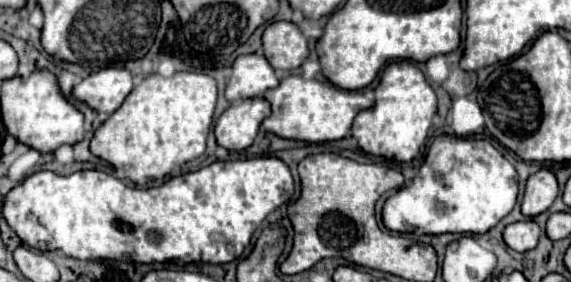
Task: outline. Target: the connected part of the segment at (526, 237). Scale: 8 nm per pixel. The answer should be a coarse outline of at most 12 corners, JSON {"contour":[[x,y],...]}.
{"contour":[[533,220],[513,222],[503,240],[517,252],[533,250],[541,228]]}

